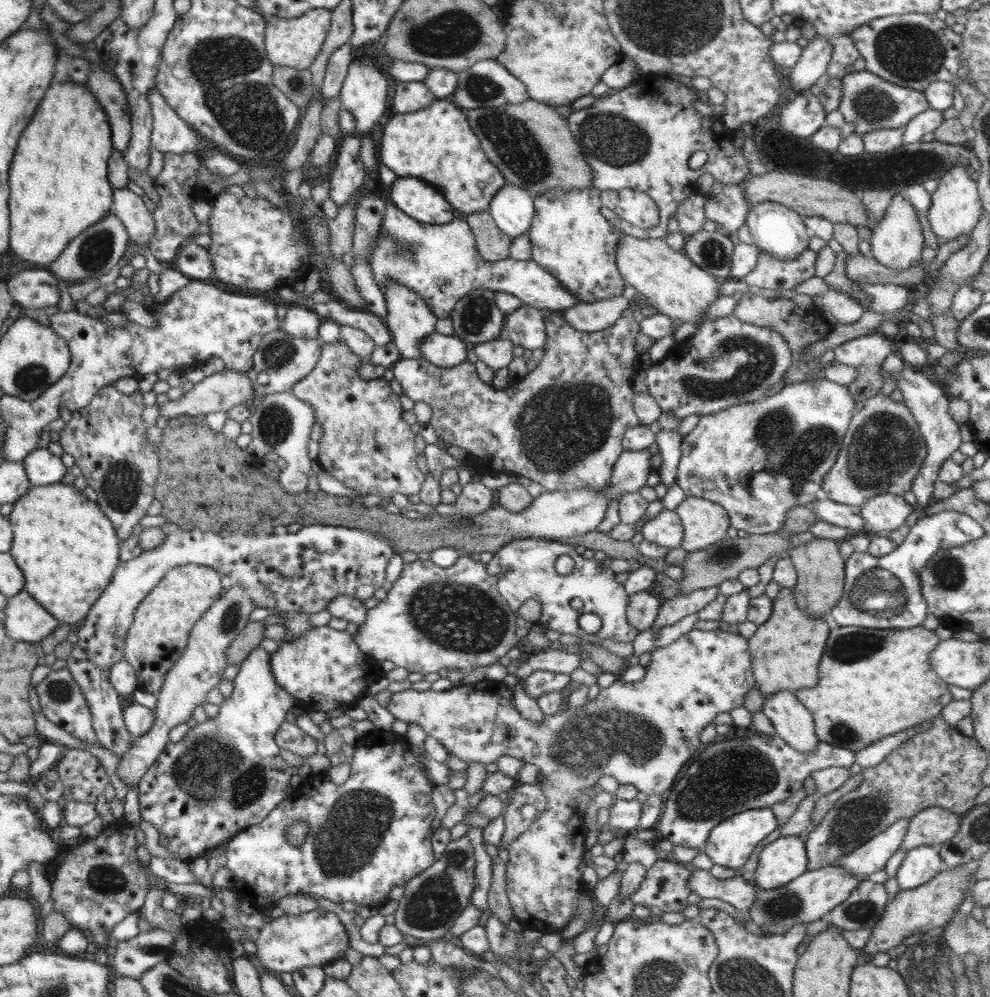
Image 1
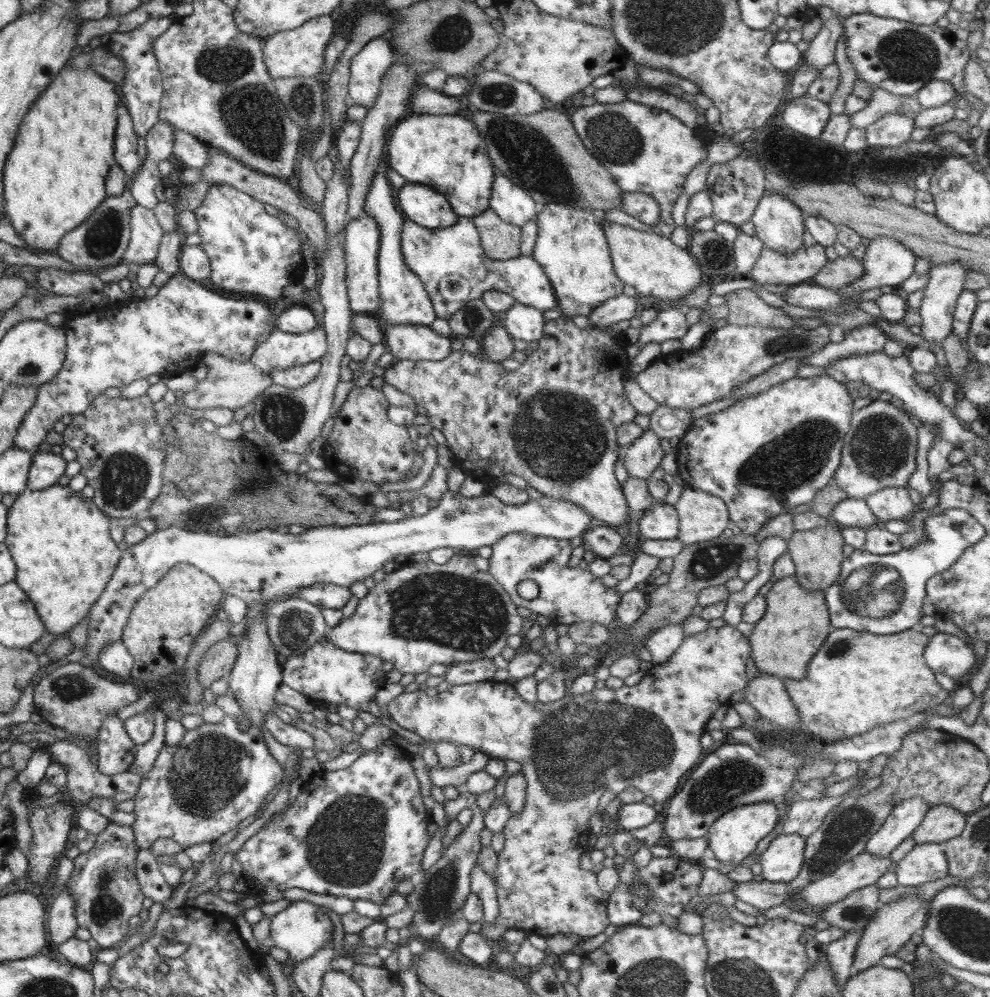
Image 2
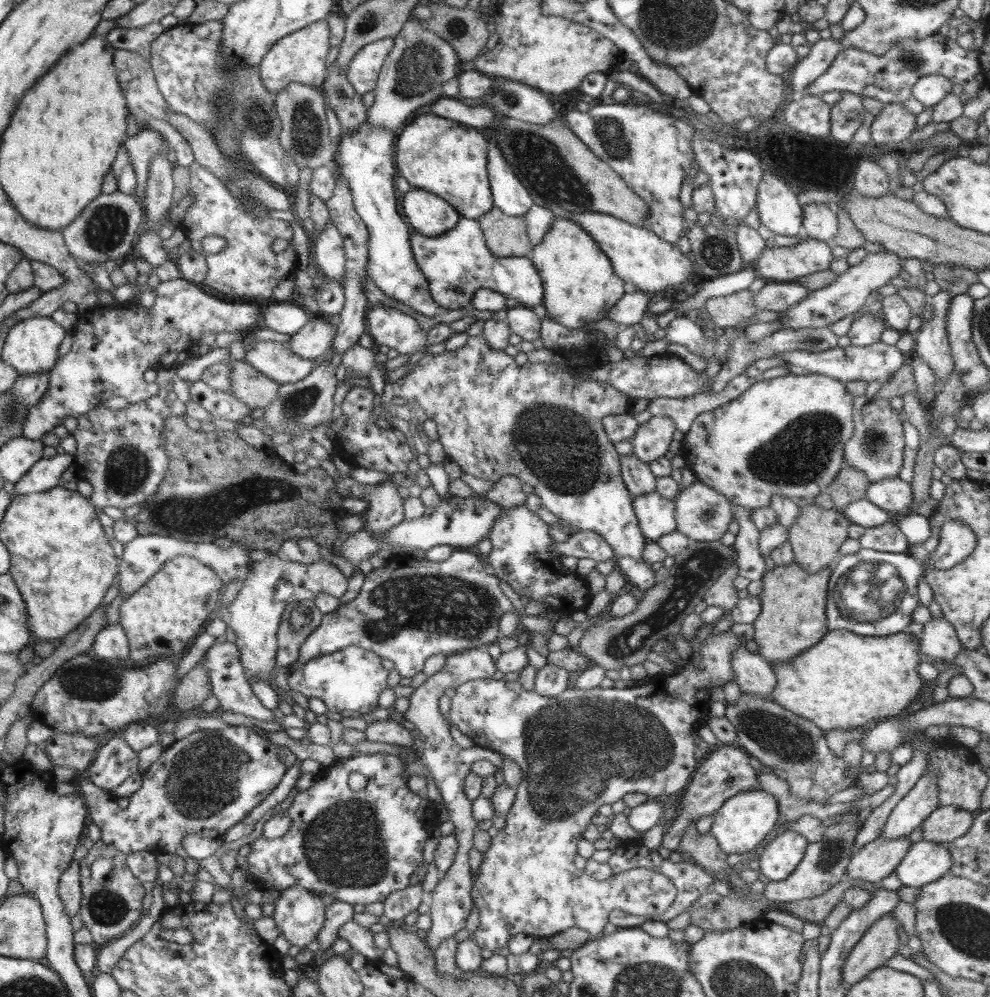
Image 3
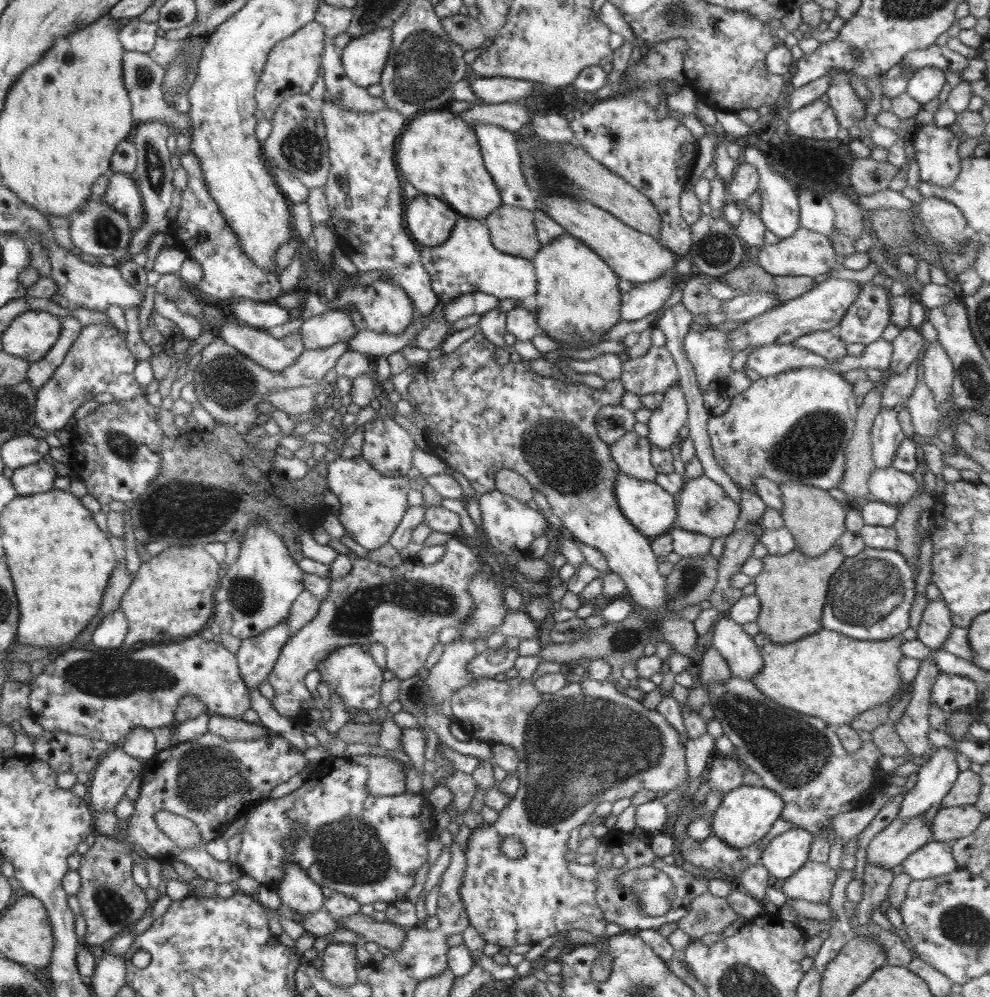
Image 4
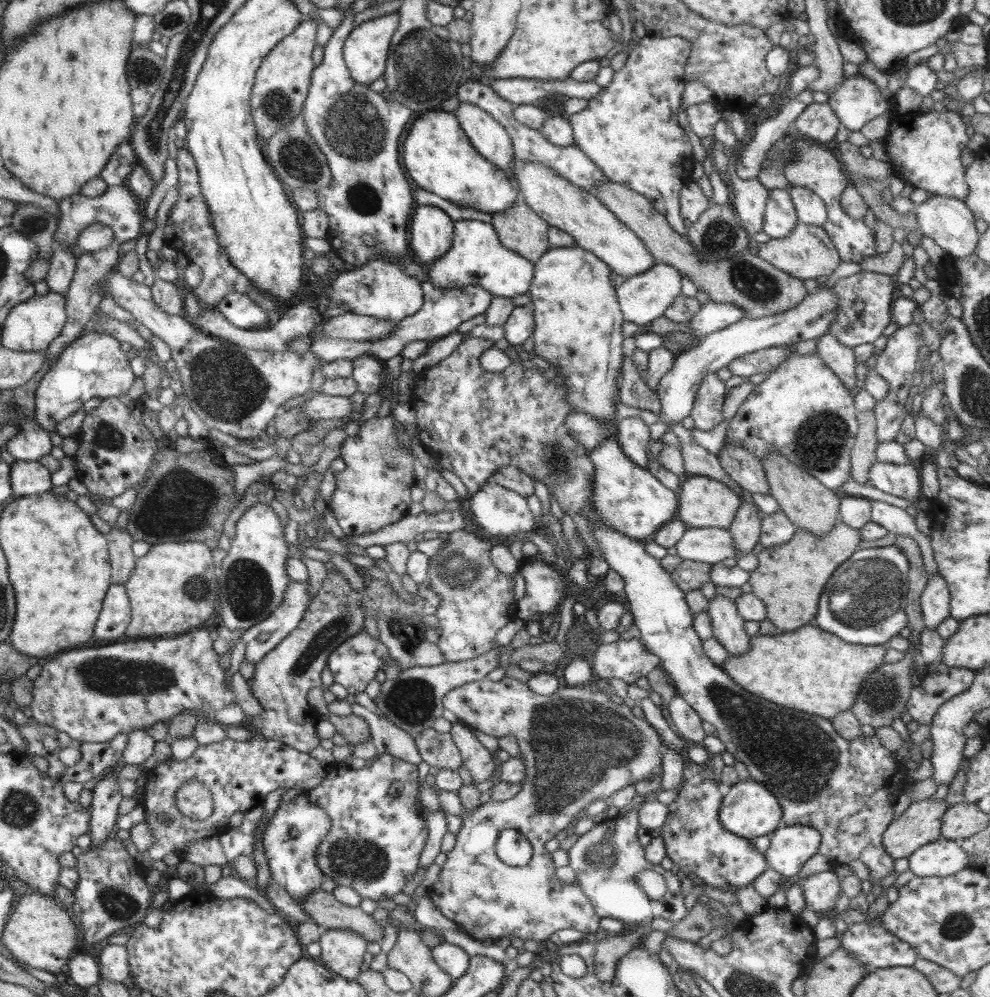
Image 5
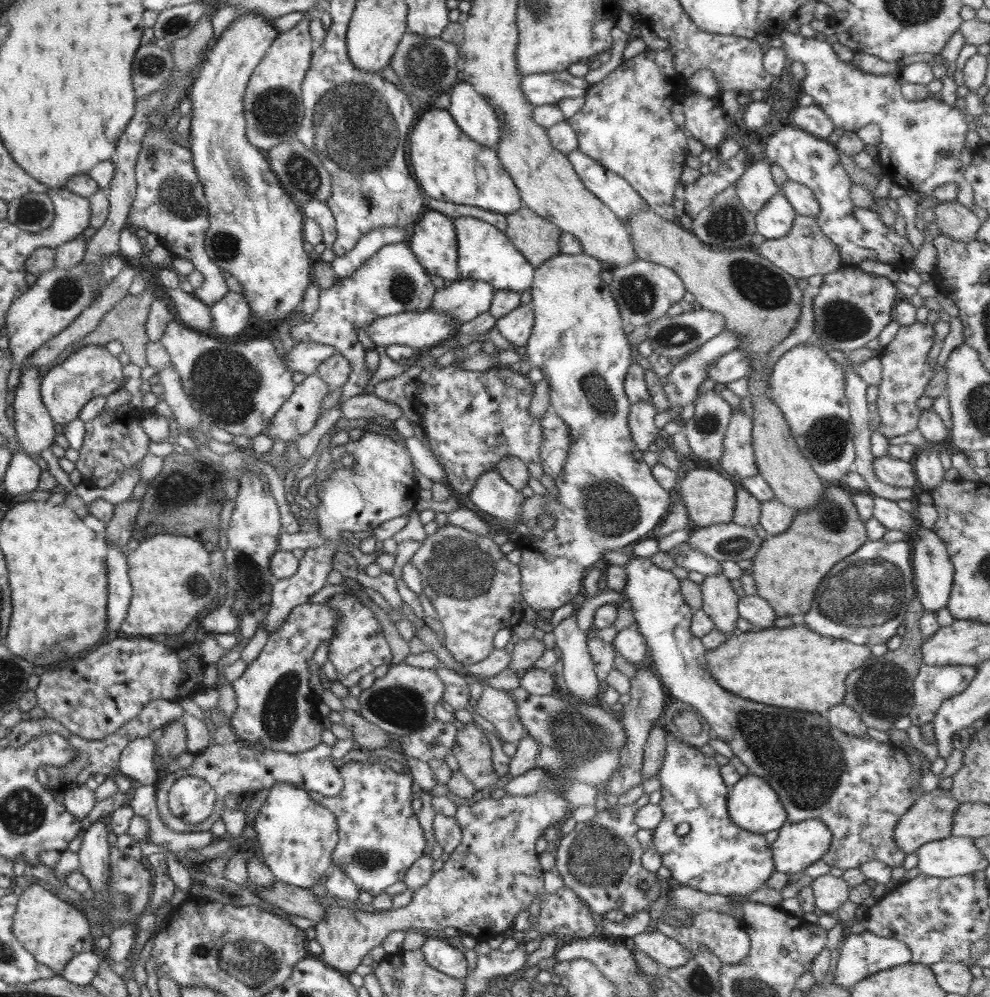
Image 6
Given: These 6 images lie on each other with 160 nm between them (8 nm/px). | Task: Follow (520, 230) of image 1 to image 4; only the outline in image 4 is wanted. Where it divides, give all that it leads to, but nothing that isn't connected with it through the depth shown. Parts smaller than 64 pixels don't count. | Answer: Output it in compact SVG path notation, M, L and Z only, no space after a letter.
M476 123L472 126L480 145L483 164L498 187L502 202L509 207L520 207L531 211L537 209L537 192L527 185L522 172L522 158L517 145L518 136L495 124Z

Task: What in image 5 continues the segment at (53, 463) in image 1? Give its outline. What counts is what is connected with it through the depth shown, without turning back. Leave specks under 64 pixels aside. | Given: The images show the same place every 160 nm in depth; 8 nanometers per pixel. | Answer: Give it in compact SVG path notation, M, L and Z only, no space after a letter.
M15 460L11 465L11 489L16 497L39 495L53 486L50 470L38 461Z

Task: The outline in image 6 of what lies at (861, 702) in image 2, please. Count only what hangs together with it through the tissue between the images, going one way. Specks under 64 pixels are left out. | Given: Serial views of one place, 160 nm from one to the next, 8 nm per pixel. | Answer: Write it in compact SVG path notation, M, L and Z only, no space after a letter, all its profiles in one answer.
M799 621L785 628L772 626L756 632L737 632L718 648L707 650L706 661L716 682L736 696L756 700L768 706L784 706L824 715L829 708L843 702L848 673L860 668L872 656L871 648L867 645L820 636Z

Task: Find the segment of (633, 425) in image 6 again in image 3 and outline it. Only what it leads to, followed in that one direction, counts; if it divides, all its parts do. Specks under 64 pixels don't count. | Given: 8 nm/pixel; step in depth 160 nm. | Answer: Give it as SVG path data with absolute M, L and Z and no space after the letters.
M636 455L621 456L621 477L624 484L628 487L631 492L631 496L635 497L641 494L654 492L656 490L657 478L651 473L649 465L642 462Z

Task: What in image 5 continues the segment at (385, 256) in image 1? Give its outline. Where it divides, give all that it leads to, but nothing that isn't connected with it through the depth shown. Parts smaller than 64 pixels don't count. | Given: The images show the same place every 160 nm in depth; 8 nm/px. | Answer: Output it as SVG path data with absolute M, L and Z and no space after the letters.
M466 218L455 222L452 246L444 256L427 267L426 273L436 288L478 285L491 292L493 296L514 298L519 294L528 294L534 271L532 261L508 250L499 241L492 223Z

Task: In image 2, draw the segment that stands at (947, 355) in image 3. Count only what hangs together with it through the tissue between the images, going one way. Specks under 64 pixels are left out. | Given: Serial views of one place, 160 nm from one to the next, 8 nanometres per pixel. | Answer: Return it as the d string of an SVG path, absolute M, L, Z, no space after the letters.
M951 262L950 264L932 266L927 274L929 280L927 287L924 288L924 296L919 308L919 313L922 317L922 332L920 332L920 336L923 342L925 342L926 348L933 346L933 344L942 347L944 339L951 333L952 324L954 323L953 312L955 311L960 293L965 289L965 274L968 271L970 271L969 268L965 268L961 262Z

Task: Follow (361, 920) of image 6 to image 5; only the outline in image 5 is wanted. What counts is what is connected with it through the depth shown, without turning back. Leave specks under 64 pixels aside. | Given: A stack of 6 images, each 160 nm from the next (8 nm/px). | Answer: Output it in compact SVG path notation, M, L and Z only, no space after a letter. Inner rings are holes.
M504 677L500 681L484 678L467 682L453 688L443 696L443 707L454 713L458 720L470 724L484 734L496 738L508 734L515 736L520 746L525 770L524 780L516 797L508 801L486 802L473 811L466 811L461 805L457 792L442 791L437 794L441 811L462 819L462 826L455 835L455 845L446 853L437 881L428 889L430 900L448 920L452 920L472 938L480 941L492 938L521 938L535 940L541 944L557 930L574 928L591 939L602 928L600 916L593 909L590 899L578 884L565 884L555 875L556 867L544 844L554 838L560 830L574 825L586 814L586 807L596 800L608 801L610 796L639 780L654 775L662 776L662 752L664 744L659 732L644 718L632 713L632 707L625 701L617 700L606 689L596 685L596 679L584 686L560 687L551 695L532 692L527 683ZM524 744L530 746L530 758L524 758ZM514 829L521 832L533 848L532 859L526 866L516 868L502 862L495 851L495 840L502 830ZM326 929L318 941L322 964L337 975L356 981L369 940L350 929Z

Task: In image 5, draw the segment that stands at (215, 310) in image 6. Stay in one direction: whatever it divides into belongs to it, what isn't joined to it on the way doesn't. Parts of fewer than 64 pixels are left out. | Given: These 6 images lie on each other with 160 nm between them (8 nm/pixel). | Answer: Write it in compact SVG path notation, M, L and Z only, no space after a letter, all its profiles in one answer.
M246 293L227 294L215 308L238 328L253 329L264 325L269 317L268 311L260 308Z

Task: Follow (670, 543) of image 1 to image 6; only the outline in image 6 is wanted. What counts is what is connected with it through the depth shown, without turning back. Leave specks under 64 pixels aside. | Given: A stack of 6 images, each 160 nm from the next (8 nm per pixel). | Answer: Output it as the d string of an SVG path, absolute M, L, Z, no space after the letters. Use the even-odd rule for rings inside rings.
M564 253L557 254L552 258L544 261L538 268L535 268L533 283L531 284L530 292L532 301L530 306L534 314L534 324L532 334L529 336L526 347L525 356L532 366L538 366L543 372L545 379L549 384L550 407L560 418L565 420L571 432L571 445L568 451L567 459L565 460L562 472L555 478L556 490L558 490L558 498L555 498L552 493L547 495L534 493L533 497L524 499L524 508L522 508L522 523L530 528L530 536L523 536L519 539L517 549L522 553L522 561L518 564L518 569L521 573L521 597L524 604L528 604L532 610L537 612L541 610L558 610L564 604L571 602L574 597L582 593L581 583L583 582L584 572L588 572L588 568L597 563L603 558L606 551L617 551L624 546L636 543L642 536L652 533L654 528L658 526L660 520L663 520L668 513L669 506L674 500L670 495L672 492L664 490L658 481L651 473L649 467L643 461L643 452L635 445L632 440L630 427L628 426L629 410L631 402L628 400L624 388L624 379L628 369L632 364L632 348L628 342L628 335L624 332L624 320L621 318L620 310L616 305L616 301L612 298L609 285L600 279L600 271L607 267L606 263L596 258L592 258L589 254L574 254L568 255ZM540 516L550 516L552 518L552 529L544 530L540 527Z

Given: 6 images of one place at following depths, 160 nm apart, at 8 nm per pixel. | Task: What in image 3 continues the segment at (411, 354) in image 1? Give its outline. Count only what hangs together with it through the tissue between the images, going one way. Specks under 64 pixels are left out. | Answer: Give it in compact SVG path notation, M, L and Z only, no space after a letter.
M364 121L353 133L342 133L337 144L336 164L331 168L335 176L342 175L348 182L354 208L367 226L367 276L374 280L374 284L384 294L400 300L420 315L432 318L439 313L439 306L430 294L427 278L415 261L411 249L412 228L400 211L400 195L395 185L398 172L392 144L392 131L373 127Z

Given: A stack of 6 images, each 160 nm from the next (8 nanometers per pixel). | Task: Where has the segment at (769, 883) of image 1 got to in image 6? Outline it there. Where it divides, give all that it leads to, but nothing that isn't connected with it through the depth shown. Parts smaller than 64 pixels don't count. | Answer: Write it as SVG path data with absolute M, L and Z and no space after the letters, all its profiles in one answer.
M806 819L800 822L786 820L778 829L778 837L771 848L775 870L786 874L805 872L828 851L832 831L821 820Z

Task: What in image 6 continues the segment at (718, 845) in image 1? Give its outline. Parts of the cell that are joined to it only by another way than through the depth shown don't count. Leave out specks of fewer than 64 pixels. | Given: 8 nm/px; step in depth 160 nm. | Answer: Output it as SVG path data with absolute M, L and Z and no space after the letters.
M750 772L742 775L729 792L727 809L737 827L759 835L778 830L787 820L776 792L761 776Z

